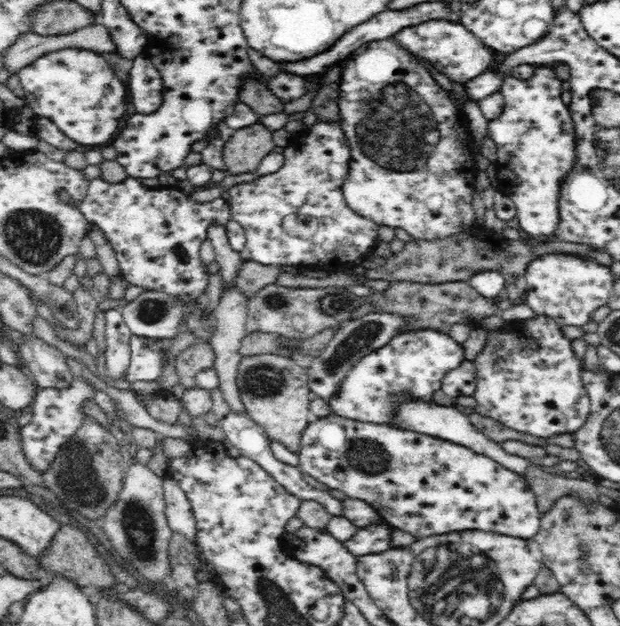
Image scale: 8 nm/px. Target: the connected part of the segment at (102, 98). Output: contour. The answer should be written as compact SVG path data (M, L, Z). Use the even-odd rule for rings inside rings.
M72 47L60 51L52 51L52 53L42 55L42 57L36 59L34 63L23 67L20 71L18 71L18 76L26 93L26 105L34 111L36 117L50 119L54 124L56 124L60 131L62 131L62 134L66 135L70 140L72 140L72 143L80 143L80 145L104 145L104 143L112 141L112 137L118 133L120 125L122 125L124 121L127 121L126 109L128 109L128 91L126 91L126 85L124 85L124 81L120 83L120 76L116 75L116 72L112 70L112 66L108 62L108 58L102 54L88 51L86 49Z

